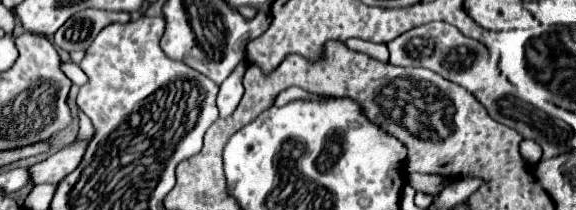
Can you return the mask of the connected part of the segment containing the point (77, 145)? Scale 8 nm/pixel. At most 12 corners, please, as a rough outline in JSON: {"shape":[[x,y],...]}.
{"shape":[[85,142],[29,168],[31,182],[59,184],[79,166]]}

